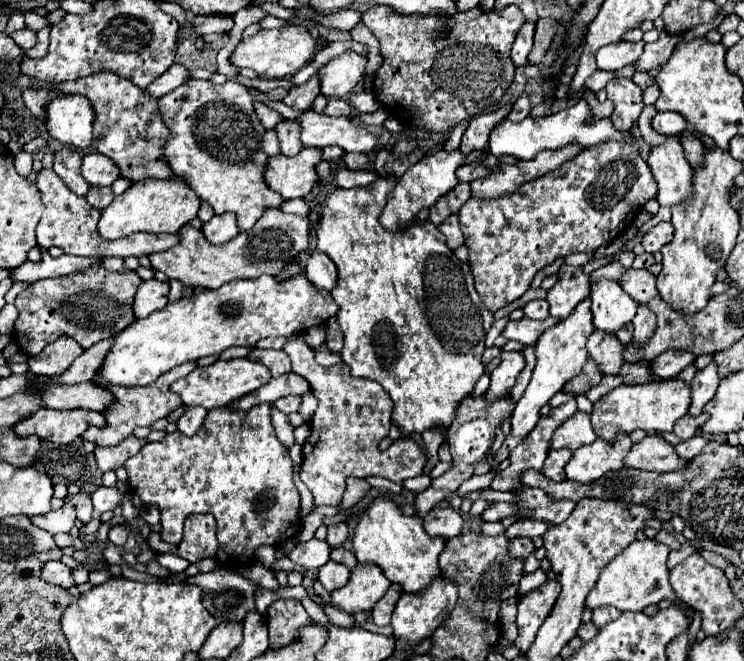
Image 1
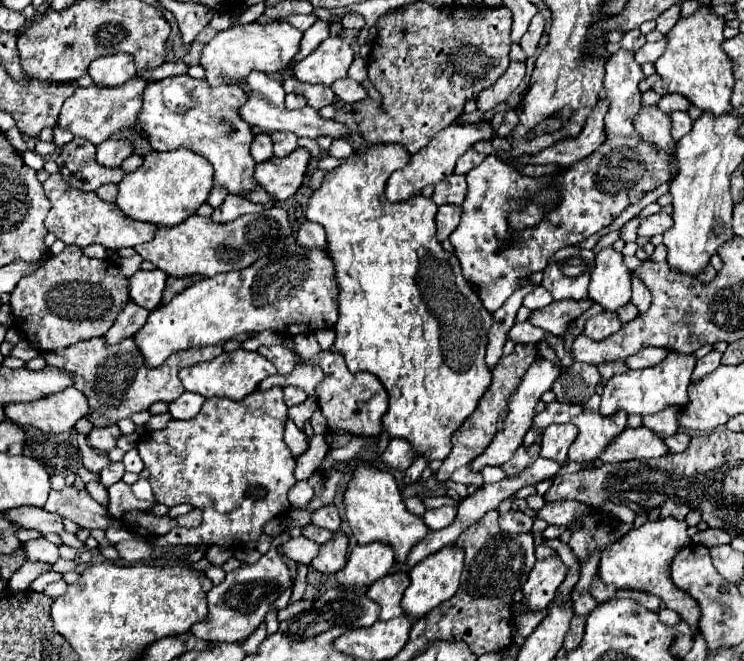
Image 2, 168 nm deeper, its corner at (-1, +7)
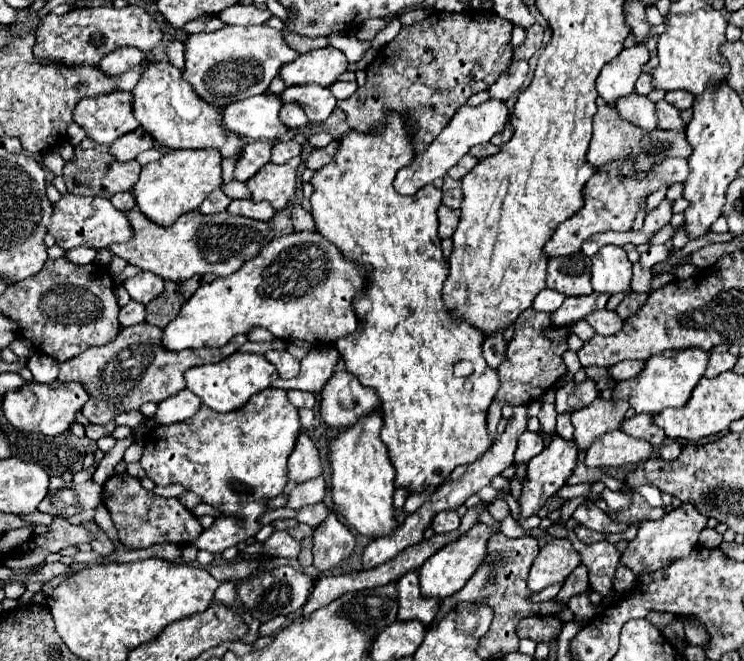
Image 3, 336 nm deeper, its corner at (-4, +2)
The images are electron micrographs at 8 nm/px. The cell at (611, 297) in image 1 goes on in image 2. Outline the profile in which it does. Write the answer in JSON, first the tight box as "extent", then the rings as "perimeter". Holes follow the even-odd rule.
{"extent":[590,248,630,312],"perimeter":[[[606,248],[596,256],[596,266],[590,276],[590,300],[600,304],[606,312],[616,312],[630,302],[630,270],[622,262],[622,254],[614,248]]]}

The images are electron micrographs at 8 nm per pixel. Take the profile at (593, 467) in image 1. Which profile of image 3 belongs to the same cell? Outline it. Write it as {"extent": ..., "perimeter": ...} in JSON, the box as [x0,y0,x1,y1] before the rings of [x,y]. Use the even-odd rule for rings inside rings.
{"extent":[571,397,629,449],"perimeter":[[[597,397],[591,405],[573,411],[571,423],[575,427],[575,443],[579,449],[587,449],[591,445],[591,439],[619,429],[619,423],[625,417],[625,411],[629,409],[627,401],[605,401]]]}

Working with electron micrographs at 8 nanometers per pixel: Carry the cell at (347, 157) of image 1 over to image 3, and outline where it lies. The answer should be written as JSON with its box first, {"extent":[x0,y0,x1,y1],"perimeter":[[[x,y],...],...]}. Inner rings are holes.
{"extent":[307,141,337,171],"perimeter":[[[331,141],[331,143],[329,143],[327,147],[323,147],[323,149],[313,149],[311,155],[309,155],[309,159],[307,159],[307,167],[313,169],[313,171],[321,169],[325,163],[329,163],[329,161],[333,159],[335,151],[337,151],[337,141]]]}

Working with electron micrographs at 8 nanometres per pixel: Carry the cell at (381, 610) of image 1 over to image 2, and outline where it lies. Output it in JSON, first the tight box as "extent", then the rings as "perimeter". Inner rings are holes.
{"extent":[366,572,410,620],"perimeter":[[[396,572],[396,574],[384,576],[380,582],[374,582],[368,588],[366,596],[380,606],[380,620],[392,620],[396,616],[402,616],[400,598],[408,588],[408,584],[410,584],[408,574]]]}

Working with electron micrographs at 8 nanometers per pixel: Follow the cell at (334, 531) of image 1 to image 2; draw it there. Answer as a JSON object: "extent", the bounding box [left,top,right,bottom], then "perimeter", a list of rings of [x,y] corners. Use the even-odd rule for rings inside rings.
{"extent":[312,504,340,532],"perimeter":[[[334,504],[322,506],[320,510],[316,510],[316,512],[312,514],[312,524],[336,532],[336,530],[340,528],[340,514],[338,514],[338,508],[336,508]]]}

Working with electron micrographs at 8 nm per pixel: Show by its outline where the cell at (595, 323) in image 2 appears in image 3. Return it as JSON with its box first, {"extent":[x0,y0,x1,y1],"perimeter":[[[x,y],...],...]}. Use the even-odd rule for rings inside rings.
{"extent":[585,309,623,335],"perimeter":[[[609,309],[593,311],[585,319],[599,335],[613,335],[613,333],[621,331],[621,325],[623,325],[623,319],[615,311],[609,311]]]}

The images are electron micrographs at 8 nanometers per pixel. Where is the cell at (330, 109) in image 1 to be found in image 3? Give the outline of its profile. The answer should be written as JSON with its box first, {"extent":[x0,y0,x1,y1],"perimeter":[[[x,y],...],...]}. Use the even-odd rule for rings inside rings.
{"extent":[279,85,337,123],"perimeter":[[[319,85],[287,87],[279,97],[283,103],[301,105],[309,123],[323,123],[337,105],[337,99],[329,91],[329,87],[319,87]]]}

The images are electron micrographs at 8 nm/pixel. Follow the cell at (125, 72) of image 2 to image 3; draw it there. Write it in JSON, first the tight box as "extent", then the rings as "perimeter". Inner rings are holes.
{"extent":[99,47,145,75],"perimeter":[[[119,47],[115,51],[111,51],[109,55],[105,55],[99,63],[99,67],[107,73],[107,75],[121,75],[125,71],[129,71],[131,67],[135,67],[137,63],[141,63],[145,59],[145,53],[139,51],[137,47]]]}

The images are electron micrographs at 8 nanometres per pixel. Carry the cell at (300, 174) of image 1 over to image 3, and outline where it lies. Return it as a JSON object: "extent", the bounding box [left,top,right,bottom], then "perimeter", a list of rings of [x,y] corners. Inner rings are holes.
{"extent":[245,157,301,211],"perimeter":[[[295,157],[283,165],[267,163],[245,185],[251,191],[251,201],[267,201],[275,211],[285,209],[287,201],[295,195],[297,167],[301,157]]]}

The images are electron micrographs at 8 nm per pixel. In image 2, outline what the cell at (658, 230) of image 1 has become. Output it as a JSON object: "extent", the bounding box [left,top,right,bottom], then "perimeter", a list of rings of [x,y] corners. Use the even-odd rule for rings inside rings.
{"extent":[638,212,672,238],"perimeter":[[[658,212],[658,214],[652,214],[652,216],[648,216],[648,218],[642,220],[642,224],[638,228],[638,236],[650,238],[654,234],[662,234],[670,226],[672,226],[672,216],[664,214],[664,212]]]}

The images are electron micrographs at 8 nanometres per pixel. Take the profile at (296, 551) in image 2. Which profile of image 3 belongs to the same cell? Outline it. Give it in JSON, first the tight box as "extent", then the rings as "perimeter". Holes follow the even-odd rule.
{"extent":[263,531,299,557],"perimeter":[[[275,531],[269,539],[263,541],[263,555],[277,555],[277,557],[297,557],[299,555],[299,541],[291,539],[287,531]]]}

